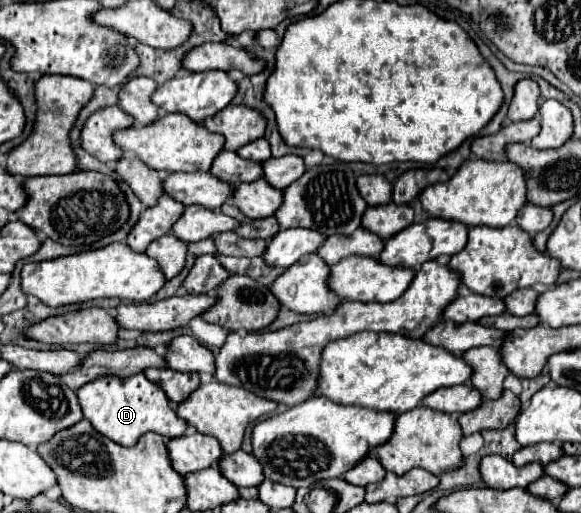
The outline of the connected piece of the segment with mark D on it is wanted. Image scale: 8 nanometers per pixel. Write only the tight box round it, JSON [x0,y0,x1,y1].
[77,373,187,447]

